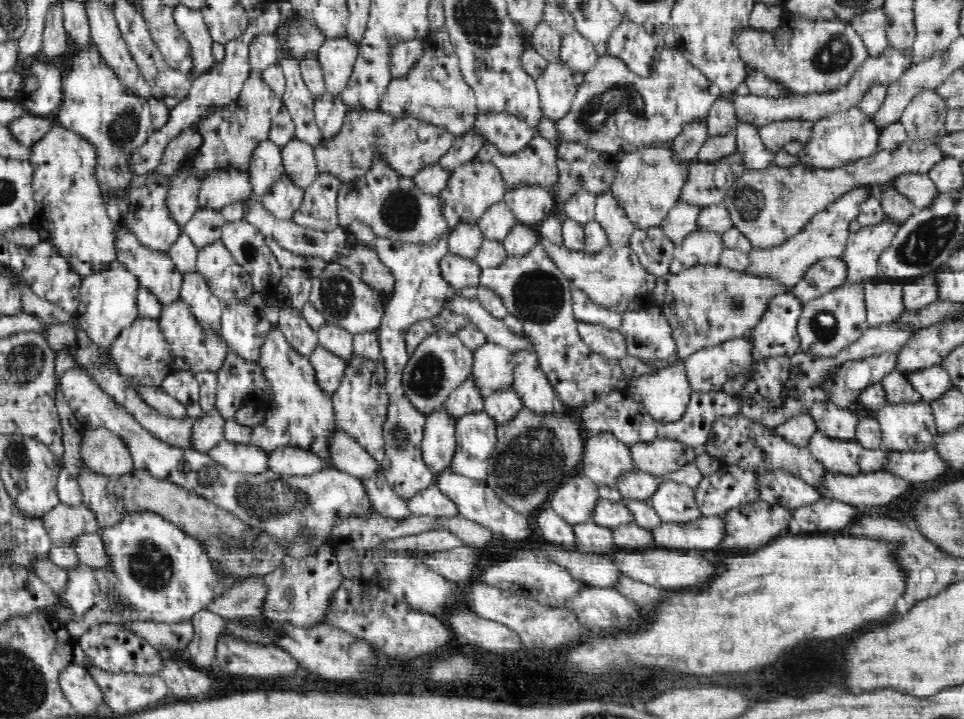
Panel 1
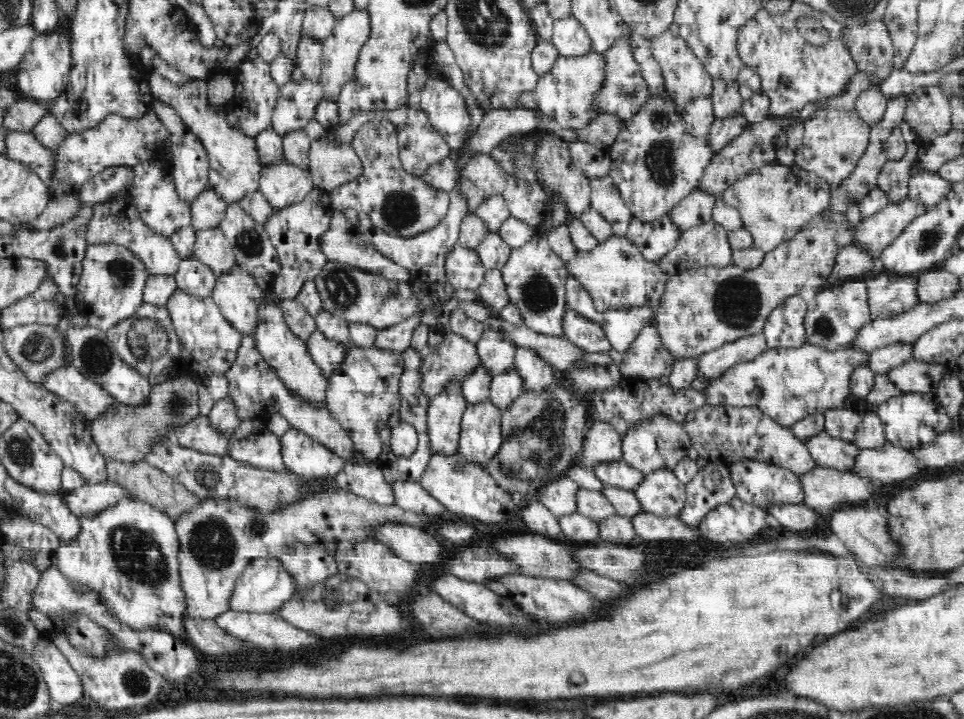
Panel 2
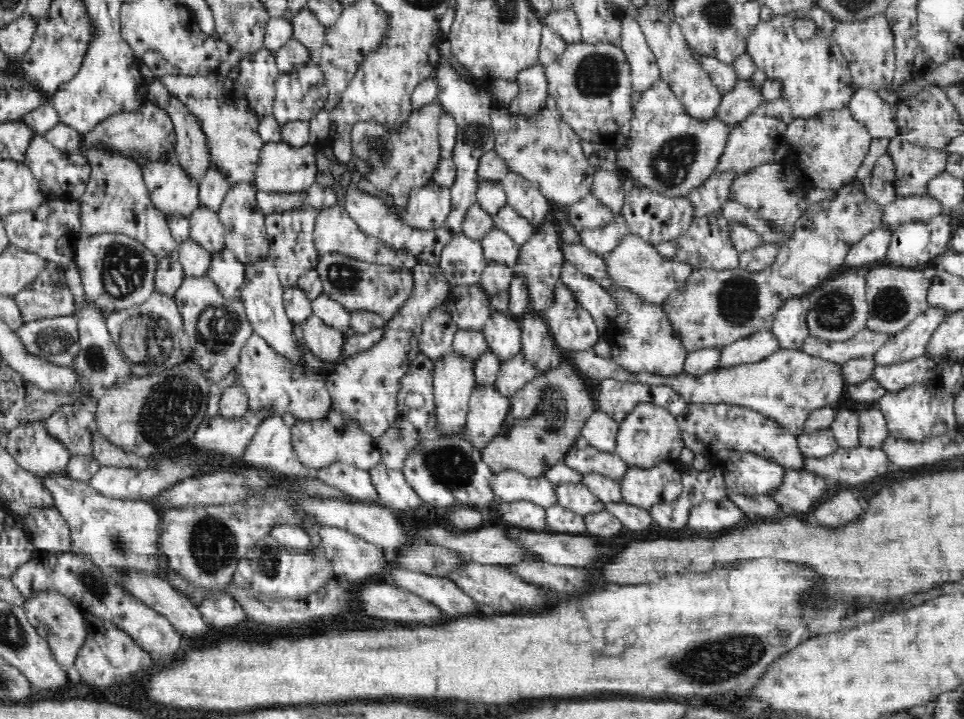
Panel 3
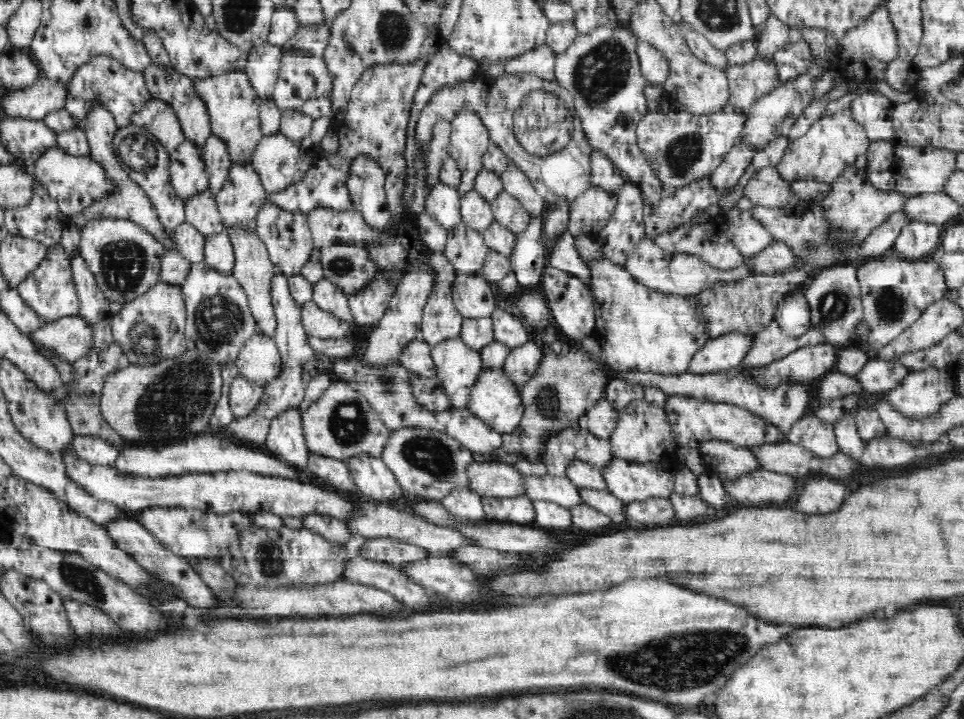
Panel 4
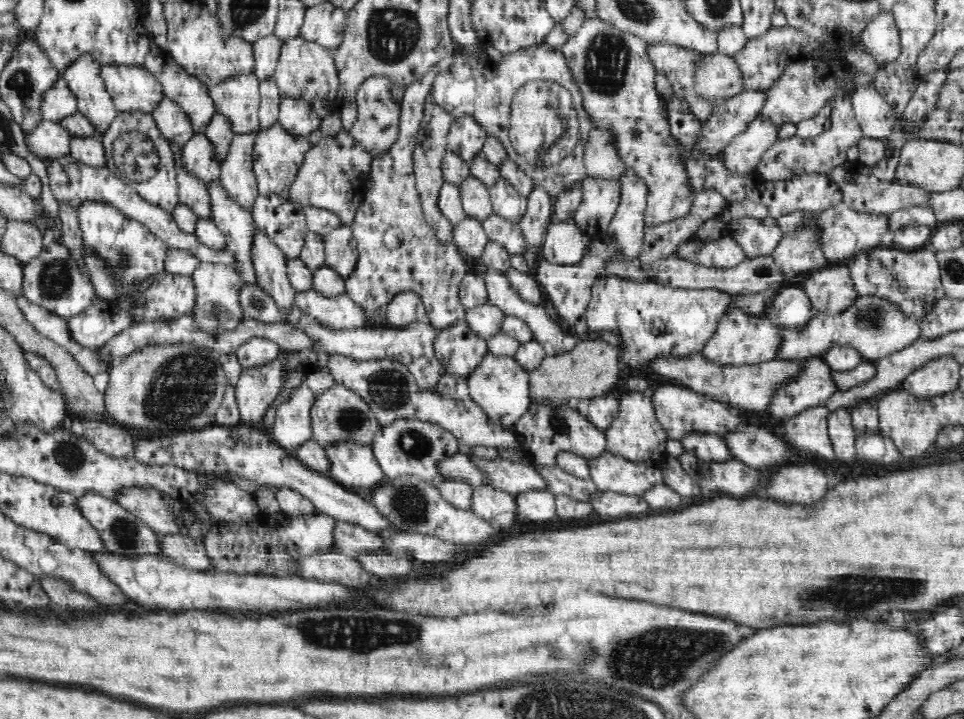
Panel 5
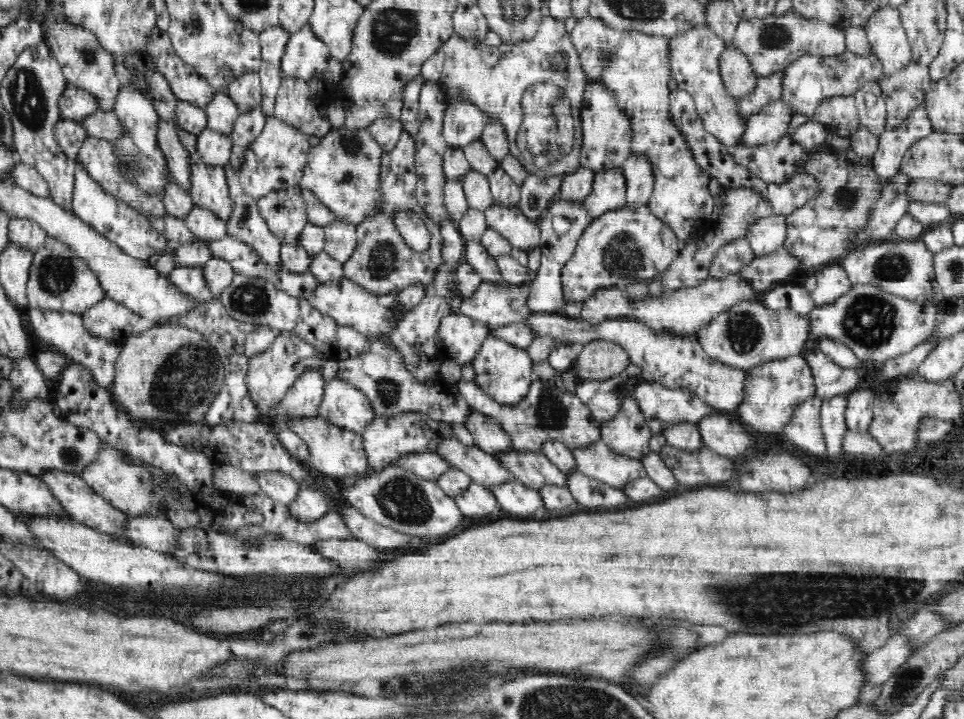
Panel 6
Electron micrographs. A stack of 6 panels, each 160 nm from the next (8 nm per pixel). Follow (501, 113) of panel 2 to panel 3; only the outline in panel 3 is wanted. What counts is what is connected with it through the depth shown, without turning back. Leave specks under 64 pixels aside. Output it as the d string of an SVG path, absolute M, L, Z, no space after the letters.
M537 62L518 74L516 82L519 86L517 97L505 104L506 112L510 116L523 116L530 121L540 116L544 110L544 104L548 100L547 80L545 79L544 66Z

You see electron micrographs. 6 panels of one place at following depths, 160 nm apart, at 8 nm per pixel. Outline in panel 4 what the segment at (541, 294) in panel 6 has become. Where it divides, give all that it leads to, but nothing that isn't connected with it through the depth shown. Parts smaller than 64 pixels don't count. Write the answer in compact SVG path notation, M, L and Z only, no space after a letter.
M568 231L564 232L564 235L557 242L555 242L554 248L551 248L548 251L548 266L556 268L558 271L566 272L570 276L574 277L574 279L580 281L580 283L586 286L587 290L592 293L593 297L592 290L594 290L594 287L592 287L590 270L586 267L586 262L584 262L579 256L574 244L574 237L572 237Z

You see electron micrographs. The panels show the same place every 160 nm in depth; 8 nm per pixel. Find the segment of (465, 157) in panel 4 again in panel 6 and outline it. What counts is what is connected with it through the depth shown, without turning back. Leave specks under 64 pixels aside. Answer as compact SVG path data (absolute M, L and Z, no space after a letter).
M446 100L442 134L450 147L464 149L481 140L486 122L487 118L473 104L465 100Z

